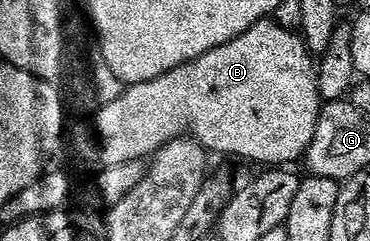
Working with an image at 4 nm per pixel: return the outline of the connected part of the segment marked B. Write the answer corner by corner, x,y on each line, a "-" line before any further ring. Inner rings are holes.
267,17
258,23
254,23
248,29
244,29
244,33
232,37
232,41
208,49
208,53
196,57
191,63
181,63
179,67
172,69
168,73
160,73
160,77
152,77
148,81
123,86
120,97
116,97
116,101
108,101
108,105
99,107
97,111
87,118
90,120
83,127
76,128
71,135
69,132
68,143
70,139
70,147
78,154
79,161
87,163
88,166
94,167
93,169
101,169
124,161
132,161
133,159
145,160
154,152
159,151
168,141
183,137
193,137
210,153
223,151
226,155
239,155
242,159
251,159
254,163
262,163
258,165
290,165
293,159
301,160
305,156
318,124
319,106
320,96
318,93
318,72
316,70
315,56
306,48
305,42
297,30
281,27
280,24
274,22
273,18

